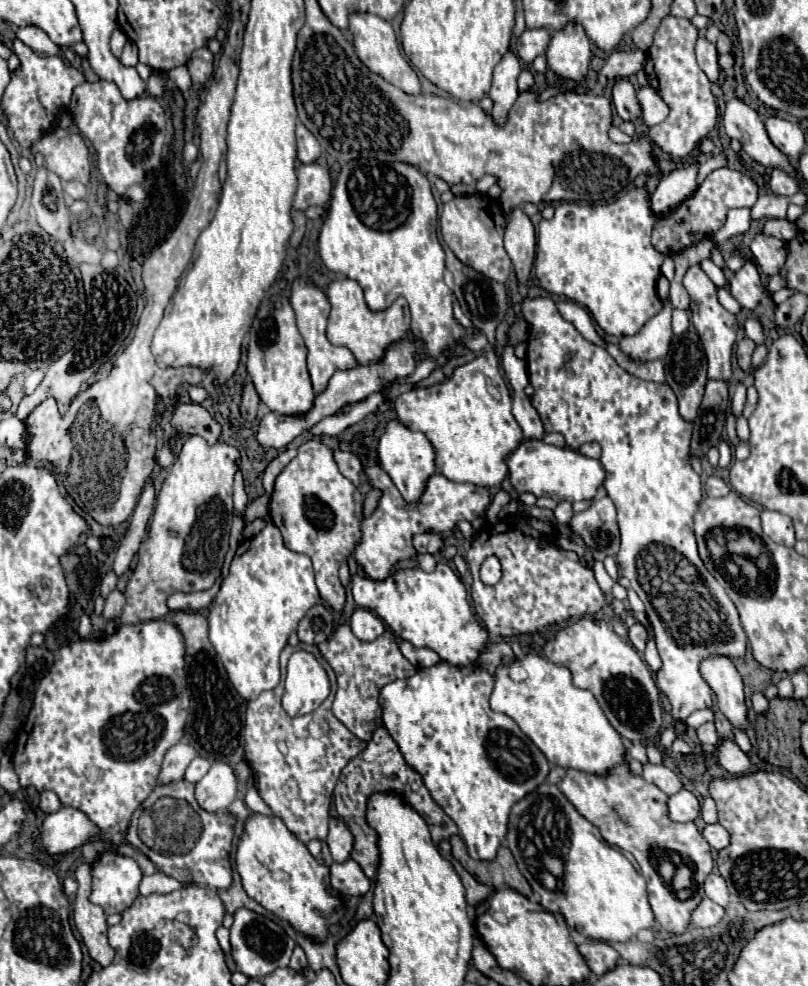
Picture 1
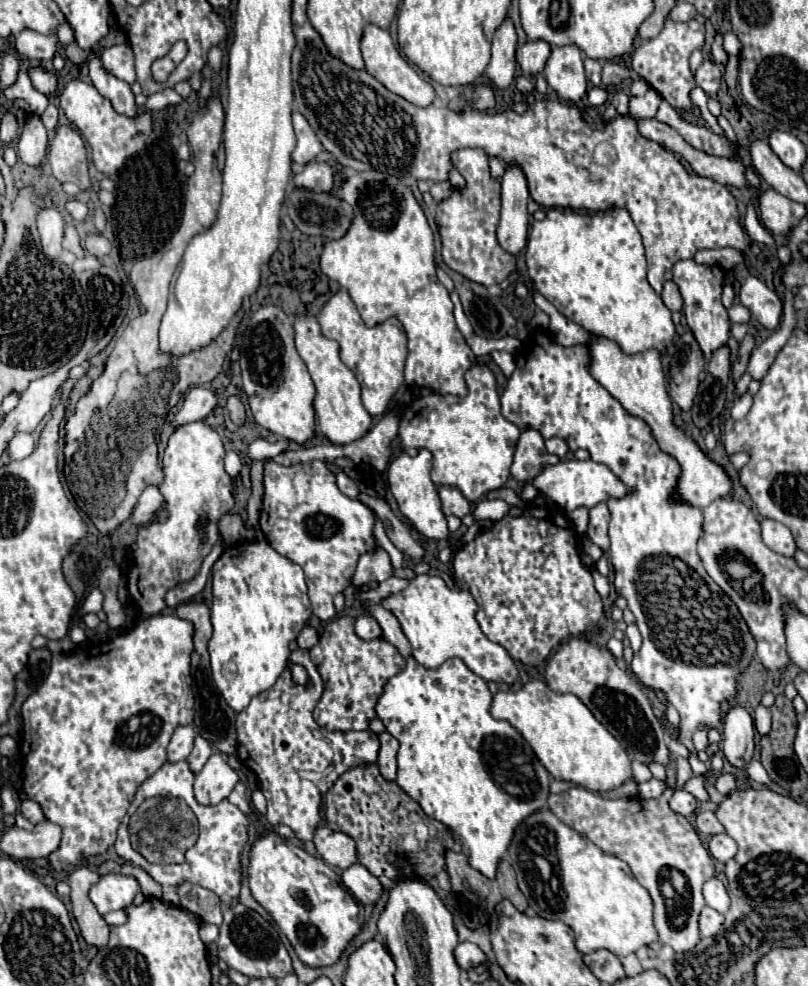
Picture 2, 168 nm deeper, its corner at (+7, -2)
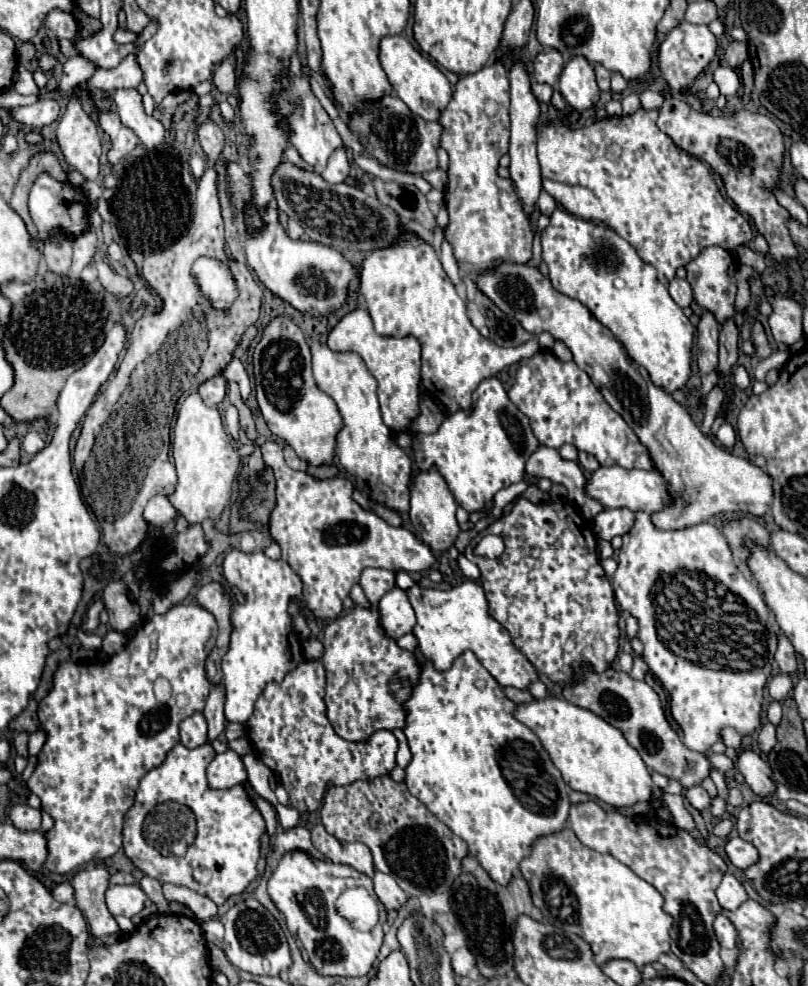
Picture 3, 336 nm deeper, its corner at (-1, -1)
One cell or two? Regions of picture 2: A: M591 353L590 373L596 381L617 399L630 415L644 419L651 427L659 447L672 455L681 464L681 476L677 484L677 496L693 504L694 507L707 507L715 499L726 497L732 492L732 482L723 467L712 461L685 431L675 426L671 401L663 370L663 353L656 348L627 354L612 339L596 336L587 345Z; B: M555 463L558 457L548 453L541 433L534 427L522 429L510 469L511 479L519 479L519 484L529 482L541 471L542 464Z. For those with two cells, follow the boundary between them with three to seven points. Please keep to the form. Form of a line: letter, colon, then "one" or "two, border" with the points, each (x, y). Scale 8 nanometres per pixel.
A: one
B: one

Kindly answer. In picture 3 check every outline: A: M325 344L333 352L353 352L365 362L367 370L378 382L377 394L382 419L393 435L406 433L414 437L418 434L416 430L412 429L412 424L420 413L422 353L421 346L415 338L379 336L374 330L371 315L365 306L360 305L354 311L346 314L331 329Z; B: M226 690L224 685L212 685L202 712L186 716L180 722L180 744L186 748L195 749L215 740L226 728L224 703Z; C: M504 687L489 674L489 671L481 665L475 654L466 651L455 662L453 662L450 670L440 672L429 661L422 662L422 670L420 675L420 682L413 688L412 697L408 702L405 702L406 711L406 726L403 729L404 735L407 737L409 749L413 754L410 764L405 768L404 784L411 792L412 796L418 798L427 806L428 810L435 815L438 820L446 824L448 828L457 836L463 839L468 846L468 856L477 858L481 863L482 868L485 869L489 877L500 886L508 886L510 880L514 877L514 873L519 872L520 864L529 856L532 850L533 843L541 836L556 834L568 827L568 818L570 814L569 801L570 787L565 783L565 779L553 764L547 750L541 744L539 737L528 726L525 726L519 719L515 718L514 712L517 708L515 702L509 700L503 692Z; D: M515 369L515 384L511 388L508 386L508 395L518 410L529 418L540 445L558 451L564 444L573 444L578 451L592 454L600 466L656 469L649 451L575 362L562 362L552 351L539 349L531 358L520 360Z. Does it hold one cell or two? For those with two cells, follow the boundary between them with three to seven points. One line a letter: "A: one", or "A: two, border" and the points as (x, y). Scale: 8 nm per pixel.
A: one
B: two, border (202, 712), (207, 724), (208, 742)
C: one
D: one

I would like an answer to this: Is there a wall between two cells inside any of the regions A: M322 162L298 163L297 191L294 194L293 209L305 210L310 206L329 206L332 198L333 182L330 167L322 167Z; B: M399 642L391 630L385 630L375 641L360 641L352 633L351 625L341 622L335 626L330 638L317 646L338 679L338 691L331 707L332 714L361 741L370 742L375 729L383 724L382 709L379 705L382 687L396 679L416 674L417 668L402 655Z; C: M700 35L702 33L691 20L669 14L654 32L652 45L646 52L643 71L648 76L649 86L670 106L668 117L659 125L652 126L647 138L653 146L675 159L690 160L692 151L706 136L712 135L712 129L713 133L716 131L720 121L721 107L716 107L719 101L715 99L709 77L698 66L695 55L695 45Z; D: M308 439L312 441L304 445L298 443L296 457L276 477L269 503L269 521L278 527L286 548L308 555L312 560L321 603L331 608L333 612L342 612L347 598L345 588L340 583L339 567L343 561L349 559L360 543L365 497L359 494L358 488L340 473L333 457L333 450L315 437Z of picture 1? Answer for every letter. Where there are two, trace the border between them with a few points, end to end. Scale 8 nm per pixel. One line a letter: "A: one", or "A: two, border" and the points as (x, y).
A: one
B: one
C: one
D: one

